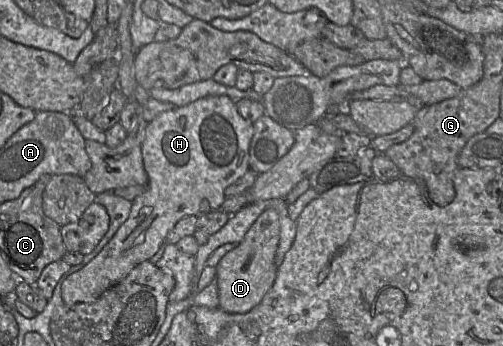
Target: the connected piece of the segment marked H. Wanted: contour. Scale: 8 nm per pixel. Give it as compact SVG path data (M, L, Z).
M225 95L207 96L186 106L175 107L147 124L141 151L148 175L146 190L132 201L127 220L118 228L102 250L78 271L70 274L61 285L65 305L90 303L105 290L120 282L138 264L149 260L162 244L167 244L169 231L183 217L200 216L219 210L226 198L225 189L249 170L249 147L254 124L244 119L236 102Z

